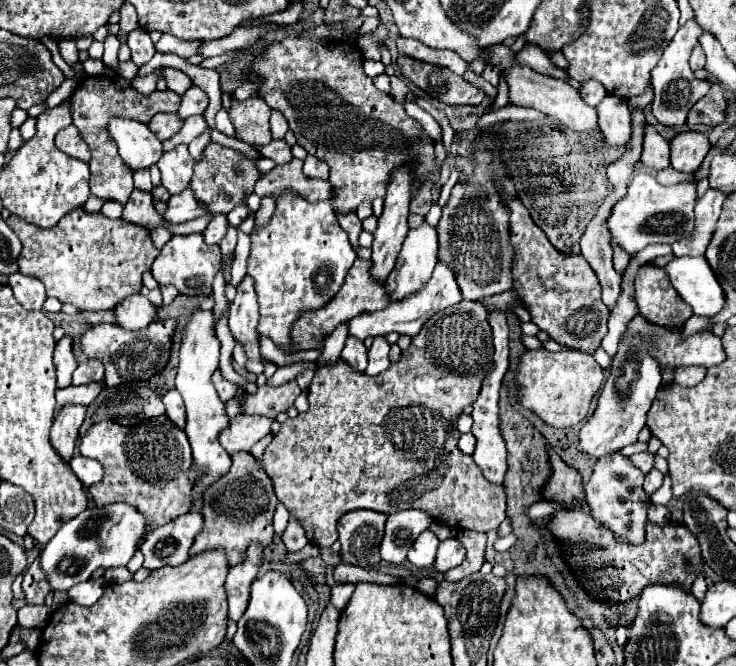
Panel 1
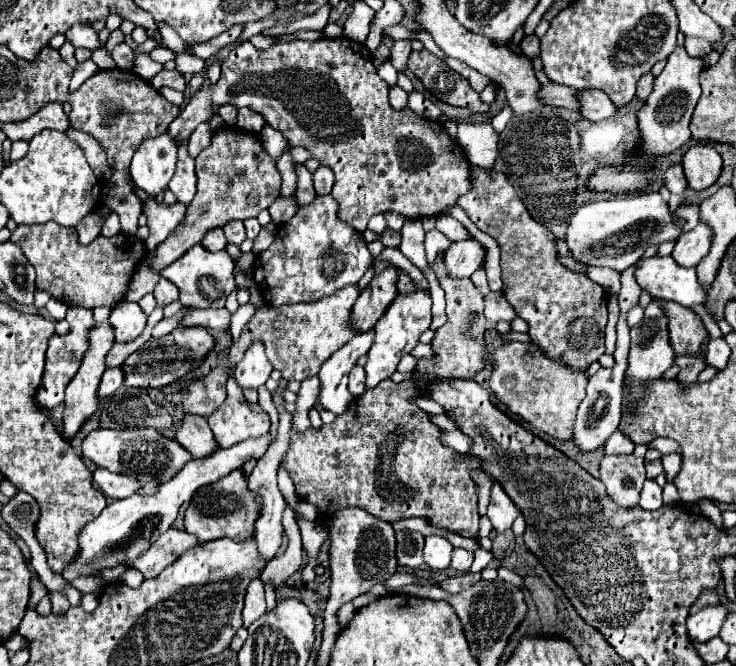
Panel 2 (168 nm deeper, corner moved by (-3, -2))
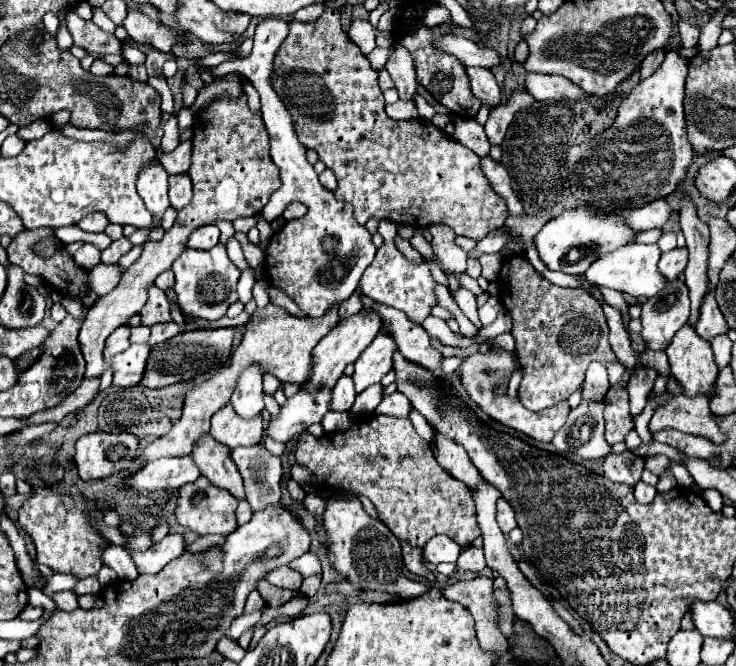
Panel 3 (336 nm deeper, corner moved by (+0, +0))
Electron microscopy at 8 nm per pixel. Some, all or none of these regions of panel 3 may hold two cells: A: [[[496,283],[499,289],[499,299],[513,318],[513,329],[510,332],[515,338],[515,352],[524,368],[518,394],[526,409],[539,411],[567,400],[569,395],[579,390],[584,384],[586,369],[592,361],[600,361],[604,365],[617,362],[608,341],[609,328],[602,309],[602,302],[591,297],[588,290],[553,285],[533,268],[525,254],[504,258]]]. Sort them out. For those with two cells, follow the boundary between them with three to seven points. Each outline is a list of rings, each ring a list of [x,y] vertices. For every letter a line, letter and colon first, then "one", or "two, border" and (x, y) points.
A: one

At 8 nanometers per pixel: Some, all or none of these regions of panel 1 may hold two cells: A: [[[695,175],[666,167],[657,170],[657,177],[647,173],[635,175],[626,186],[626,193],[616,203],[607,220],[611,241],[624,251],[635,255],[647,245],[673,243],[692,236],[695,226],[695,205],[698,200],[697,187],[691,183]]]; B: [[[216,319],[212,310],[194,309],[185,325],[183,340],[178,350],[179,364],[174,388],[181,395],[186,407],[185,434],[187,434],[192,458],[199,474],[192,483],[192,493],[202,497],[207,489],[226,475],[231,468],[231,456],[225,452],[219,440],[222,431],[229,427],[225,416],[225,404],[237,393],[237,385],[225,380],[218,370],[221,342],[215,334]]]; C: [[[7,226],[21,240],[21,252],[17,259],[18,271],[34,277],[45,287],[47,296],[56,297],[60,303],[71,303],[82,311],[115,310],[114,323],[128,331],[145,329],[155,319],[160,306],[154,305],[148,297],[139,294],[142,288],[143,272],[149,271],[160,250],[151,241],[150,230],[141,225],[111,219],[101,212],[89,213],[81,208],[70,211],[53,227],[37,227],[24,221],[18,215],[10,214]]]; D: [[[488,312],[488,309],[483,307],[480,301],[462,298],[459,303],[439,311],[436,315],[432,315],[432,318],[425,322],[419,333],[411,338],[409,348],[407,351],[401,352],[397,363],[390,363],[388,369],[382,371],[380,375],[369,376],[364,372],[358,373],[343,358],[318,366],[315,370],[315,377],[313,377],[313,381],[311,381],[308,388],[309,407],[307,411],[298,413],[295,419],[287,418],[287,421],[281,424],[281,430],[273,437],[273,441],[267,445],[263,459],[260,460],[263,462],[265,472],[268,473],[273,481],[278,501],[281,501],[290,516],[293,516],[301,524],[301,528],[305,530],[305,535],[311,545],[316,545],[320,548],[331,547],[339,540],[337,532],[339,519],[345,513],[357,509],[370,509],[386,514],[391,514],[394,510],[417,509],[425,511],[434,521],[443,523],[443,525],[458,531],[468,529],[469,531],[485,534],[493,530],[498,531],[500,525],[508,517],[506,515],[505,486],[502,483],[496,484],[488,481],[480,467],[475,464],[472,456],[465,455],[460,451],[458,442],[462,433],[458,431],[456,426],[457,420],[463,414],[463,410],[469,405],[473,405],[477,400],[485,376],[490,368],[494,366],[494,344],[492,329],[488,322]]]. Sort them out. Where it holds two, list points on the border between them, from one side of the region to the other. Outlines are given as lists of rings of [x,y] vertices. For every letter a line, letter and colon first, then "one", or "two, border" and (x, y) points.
A: two, border (656, 178), (666, 185), (675, 184), (679, 181), (690, 182)
B: two, border (217, 370), (211, 375), (211, 382), (218, 396), (224, 401)
C: two, border (138, 294), (132, 294), (123, 298), (114, 307), (115, 309)
D: one

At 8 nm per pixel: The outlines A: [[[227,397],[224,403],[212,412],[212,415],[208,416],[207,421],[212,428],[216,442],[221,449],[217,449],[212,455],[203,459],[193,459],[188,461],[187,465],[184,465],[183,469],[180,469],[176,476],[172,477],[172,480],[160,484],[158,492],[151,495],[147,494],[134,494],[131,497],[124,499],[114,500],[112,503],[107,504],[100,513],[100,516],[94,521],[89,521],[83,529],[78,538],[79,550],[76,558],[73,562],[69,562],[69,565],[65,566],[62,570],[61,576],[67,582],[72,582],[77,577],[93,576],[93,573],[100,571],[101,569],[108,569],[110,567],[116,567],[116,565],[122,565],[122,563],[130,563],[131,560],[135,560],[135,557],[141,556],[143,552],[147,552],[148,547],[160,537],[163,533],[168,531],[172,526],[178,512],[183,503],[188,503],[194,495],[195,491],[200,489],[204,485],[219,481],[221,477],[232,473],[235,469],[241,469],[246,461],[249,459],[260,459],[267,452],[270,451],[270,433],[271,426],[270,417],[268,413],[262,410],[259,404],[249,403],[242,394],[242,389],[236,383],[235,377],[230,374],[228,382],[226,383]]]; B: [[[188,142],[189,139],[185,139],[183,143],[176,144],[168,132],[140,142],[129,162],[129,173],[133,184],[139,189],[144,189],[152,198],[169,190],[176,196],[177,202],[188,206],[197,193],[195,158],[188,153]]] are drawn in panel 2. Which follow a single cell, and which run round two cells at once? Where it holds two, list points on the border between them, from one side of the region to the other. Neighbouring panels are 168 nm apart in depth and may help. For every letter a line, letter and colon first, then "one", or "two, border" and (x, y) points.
A: two, border (268, 433), (241, 440), (231, 446), (221, 448)
B: two, border (179, 144), (177, 147), (175, 170), (168, 182), (169, 189)

